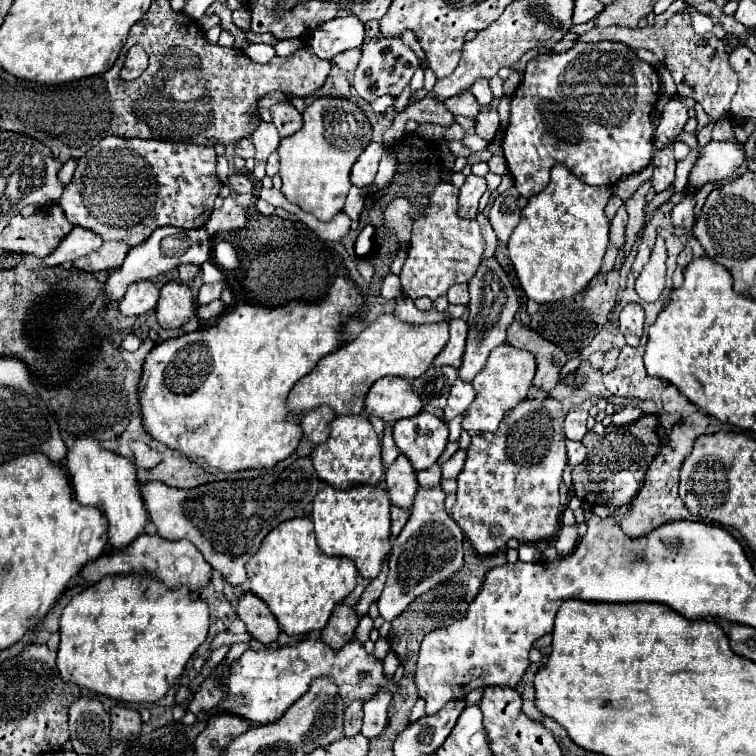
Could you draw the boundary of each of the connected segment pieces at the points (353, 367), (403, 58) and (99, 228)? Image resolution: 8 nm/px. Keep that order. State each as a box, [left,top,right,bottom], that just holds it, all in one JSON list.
[[287,315,447,417],[353,37,419,101],[59,137,221,247]]

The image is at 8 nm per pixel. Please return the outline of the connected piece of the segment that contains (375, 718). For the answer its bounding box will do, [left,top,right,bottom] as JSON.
[361,691,391,739]

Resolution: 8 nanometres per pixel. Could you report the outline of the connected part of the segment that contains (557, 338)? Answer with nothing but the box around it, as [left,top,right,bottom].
[529,271,619,355]

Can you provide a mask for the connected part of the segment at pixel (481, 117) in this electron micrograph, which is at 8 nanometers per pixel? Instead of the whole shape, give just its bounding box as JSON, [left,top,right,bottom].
[475,107,499,143]

